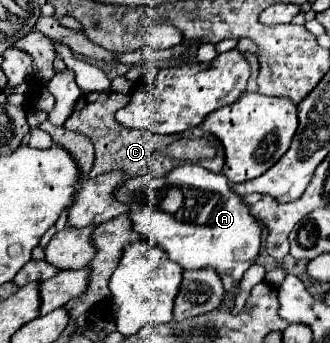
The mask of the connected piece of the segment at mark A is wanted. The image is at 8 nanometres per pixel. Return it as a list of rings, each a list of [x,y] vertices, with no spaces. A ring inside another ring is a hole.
[[[198,164],[176,166],[162,178],[152,174],[126,178],[114,190],[114,198],[128,206],[132,230],[154,240],[168,254],[168,258],[180,264],[184,270],[204,266],[214,268],[224,282],[224,298],[232,296],[232,286],[236,286],[242,280],[244,272],[254,264],[260,252],[260,234],[262,234],[260,222],[256,222],[256,218],[248,212],[248,206],[242,204],[242,198],[238,198],[230,190],[228,178],[224,174],[208,172]]]

